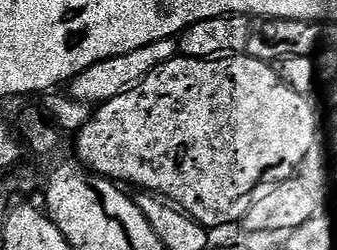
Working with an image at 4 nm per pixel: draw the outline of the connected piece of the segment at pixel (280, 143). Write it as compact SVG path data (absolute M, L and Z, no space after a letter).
M176 56L170 58L165 64L161 64L145 80L141 80L129 92L121 96L113 96L113 100L102 103L92 113L91 119L74 135L75 154L80 163L90 173L100 177L109 178L116 184L128 182L131 186L140 186L143 192L150 192L156 196L162 196L166 201L174 204L195 222L202 226L214 228L214 226L231 226L242 223L245 212L253 205L260 186L272 186L281 184L281 180L292 177L302 167L309 148L317 144L315 133L319 130L319 122L315 119L315 110L307 103L308 99L302 94L293 92L286 84L281 84L274 65L262 62L256 58L246 56L224 56L222 58L185 58Z

